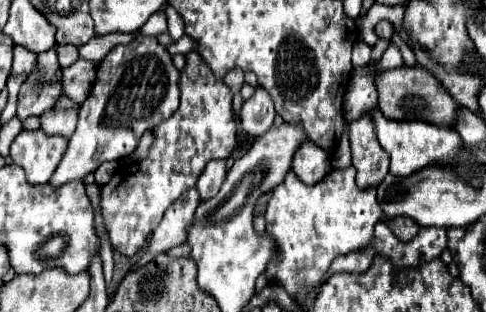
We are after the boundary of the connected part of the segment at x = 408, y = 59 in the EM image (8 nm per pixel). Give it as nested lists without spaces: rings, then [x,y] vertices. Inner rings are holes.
[[[394,31],[394,35],[392,35],[392,41],[398,45],[402,57],[404,59],[404,63],[408,66],[416,65],[416,58],[410,47],[400,39],[400,35],[398,35],[398,31]]]

